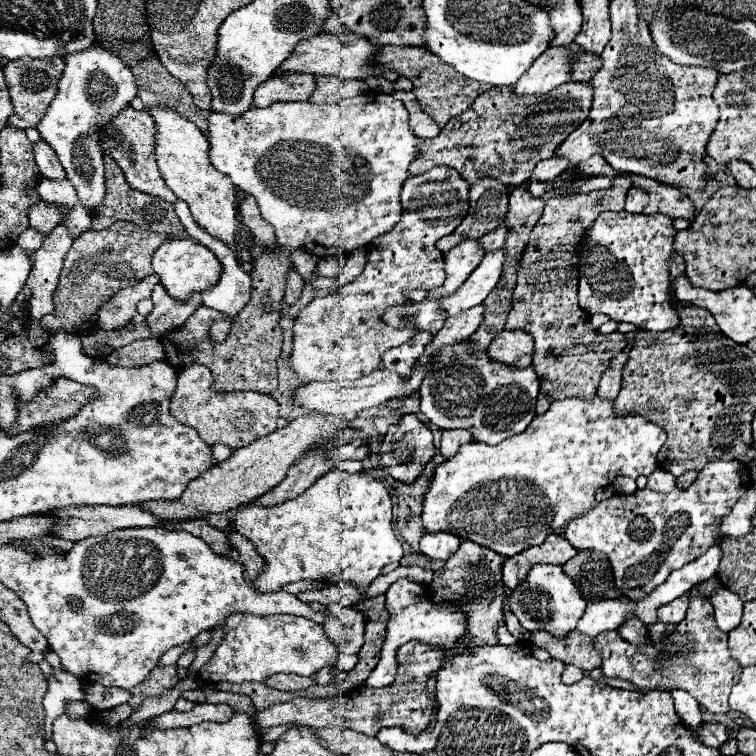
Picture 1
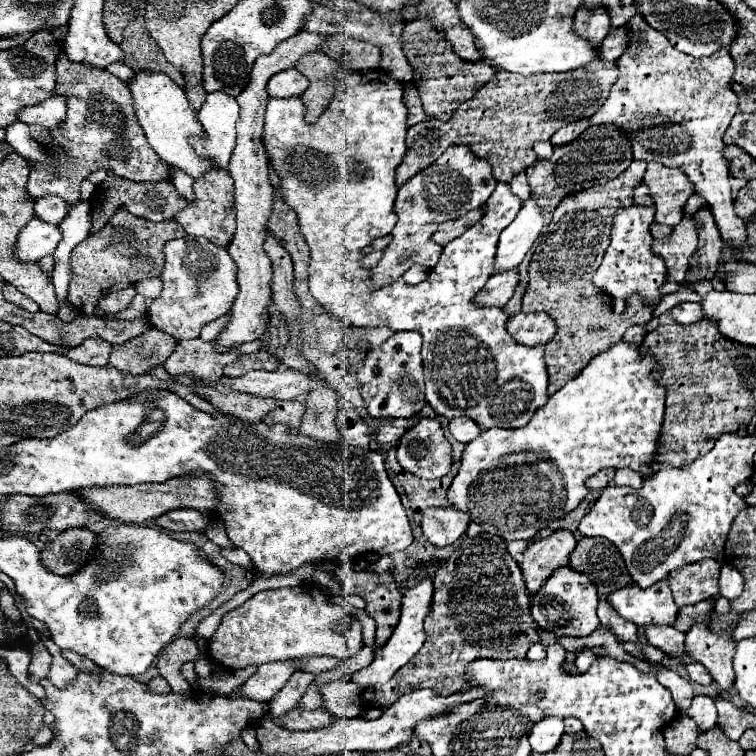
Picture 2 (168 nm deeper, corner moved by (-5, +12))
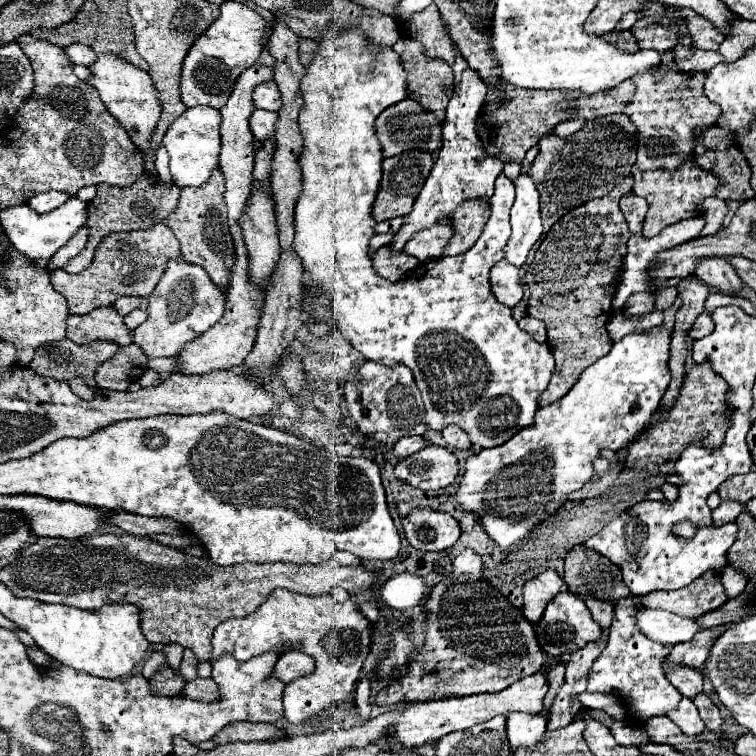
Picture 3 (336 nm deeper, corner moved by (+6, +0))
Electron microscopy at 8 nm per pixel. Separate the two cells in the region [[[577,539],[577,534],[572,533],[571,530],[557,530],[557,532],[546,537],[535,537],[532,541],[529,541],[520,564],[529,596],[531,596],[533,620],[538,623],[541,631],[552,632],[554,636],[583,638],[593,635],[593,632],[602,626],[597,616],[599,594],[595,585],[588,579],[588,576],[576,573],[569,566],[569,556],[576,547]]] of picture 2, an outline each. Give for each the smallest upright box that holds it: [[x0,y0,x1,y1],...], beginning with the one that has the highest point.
[[520,530,577,596],[531,566,602,638]]

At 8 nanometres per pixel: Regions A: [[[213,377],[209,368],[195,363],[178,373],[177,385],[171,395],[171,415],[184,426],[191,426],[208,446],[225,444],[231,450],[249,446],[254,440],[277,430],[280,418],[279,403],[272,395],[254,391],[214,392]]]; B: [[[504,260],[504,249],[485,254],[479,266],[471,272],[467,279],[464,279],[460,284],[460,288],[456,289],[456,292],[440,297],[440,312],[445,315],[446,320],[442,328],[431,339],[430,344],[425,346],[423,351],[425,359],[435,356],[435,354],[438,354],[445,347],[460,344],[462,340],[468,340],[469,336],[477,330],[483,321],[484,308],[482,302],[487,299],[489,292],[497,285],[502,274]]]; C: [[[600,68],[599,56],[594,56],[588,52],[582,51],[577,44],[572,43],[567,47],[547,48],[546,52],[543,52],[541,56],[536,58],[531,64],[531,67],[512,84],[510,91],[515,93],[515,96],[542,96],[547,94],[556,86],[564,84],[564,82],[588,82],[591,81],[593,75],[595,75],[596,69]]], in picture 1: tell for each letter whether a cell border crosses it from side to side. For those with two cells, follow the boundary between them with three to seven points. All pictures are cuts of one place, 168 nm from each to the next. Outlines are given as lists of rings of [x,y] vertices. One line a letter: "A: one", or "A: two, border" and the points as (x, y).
A: one
B: two, border (481, 305), (474, 305), (461, 313), (446, 317)
C: two, border (581, 51), (577, 51), (571, 57), (570, 80)

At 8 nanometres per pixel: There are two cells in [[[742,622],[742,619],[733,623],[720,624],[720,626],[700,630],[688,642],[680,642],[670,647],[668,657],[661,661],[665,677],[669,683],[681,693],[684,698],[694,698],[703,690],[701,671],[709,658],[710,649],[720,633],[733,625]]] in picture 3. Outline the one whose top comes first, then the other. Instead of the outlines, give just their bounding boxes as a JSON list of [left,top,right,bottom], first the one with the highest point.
[[668,619,742,670],[661,657,703,698]]

